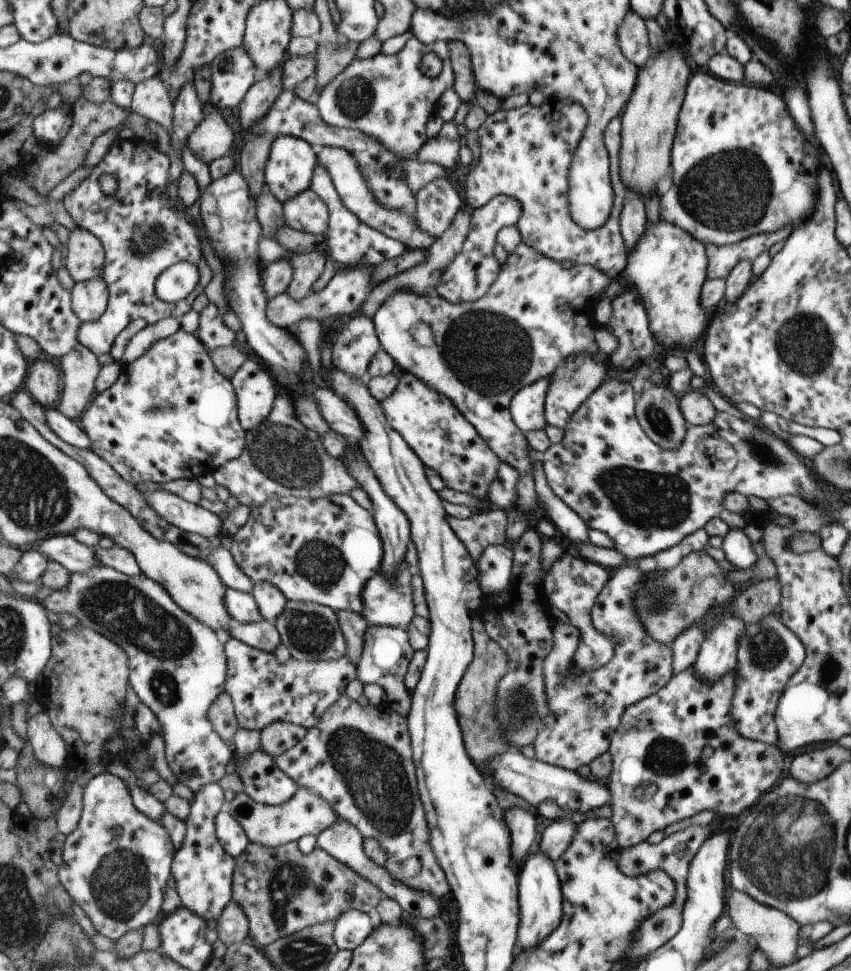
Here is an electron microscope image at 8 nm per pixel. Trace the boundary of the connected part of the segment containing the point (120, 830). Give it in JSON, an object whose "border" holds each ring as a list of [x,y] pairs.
{"border":[[[109,772],[92,778],[83,793],[82,818],[75,833],[67,836],[59,869],[61,886],[90,918],[98,934],[119,941],[127,933],[144,930],[160,914],[164,886],[170,880],[174,843],[162,824],[134,806],[130,791],[118,776]]]}

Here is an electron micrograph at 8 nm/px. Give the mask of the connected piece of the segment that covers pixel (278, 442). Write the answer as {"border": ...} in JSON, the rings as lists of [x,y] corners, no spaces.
{"border":[[[281,387],[278,388],[277,398],[268,419],[264,420],[259,428],[247,432],[246,449],[243,455],[217,469],[213,476],[217,485],[226,487],[238,503],[246,505],[251,510],[263,506],[270,500],[283,497],[322,499],[334,494],[347,495],[358,487],[355,479],[348,475],[344,467],[343,454],[339,458],[333,458],[327,454],[321,438],[313,431],[306,429],[295,418],[295,395]]]}

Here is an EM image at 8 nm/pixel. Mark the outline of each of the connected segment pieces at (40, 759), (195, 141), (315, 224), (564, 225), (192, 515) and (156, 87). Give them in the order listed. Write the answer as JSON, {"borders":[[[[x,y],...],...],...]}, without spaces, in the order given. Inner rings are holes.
{"borders":[[[[45,712],[28,718],[28,740],[30,747],[34,749],[34,757],[38,764],[52,769],[60,770],[66,766],[67,744],[62,736],[55,730]]],[[[220,110],[206,115],[201,124],[189,135],[187,146],[195,158],[210,165],[214,160],[224,157],[232,148],[233,131],[224,120]]],[[[311,190],[300,192],[283,204],[283,222],[294,231],[324,235],[329,213],[324,202]]],[[[545,100],[540,108],[531,106],[529,102],[518,109],[501,110],[489,115],[488,119],[480,126],[478,132],[480,142],[480,160],[468,172],[466,178],[466,200],[472,209],[480,209],[492,198],[505,195],[514,198],[521,205],[520,221],[516,224],[521,242],[530,246],[539,254],[550,258],[558,263],[570,260],[576,265],[591,265],[594,269],[603,271],[612,279],[620,279],[627,260],[621,229],[619,226],[620,214],[626,197],[626,187],[623,184],[620,172],[620,146],[621,146],[621,120],[615,117],[603,131],[603,146],[610,156],[609,176],[613,187],[613,206],[606,223],[598,229],[583,230],[571,220],[569,214],[568,193],[568,168],[571,166],[576,148],[587,141],[590,136],[589,117],[584,108],[576,102],[566,100]]],[[[156,490],[144,496],[145,502],[156,515],[162,516],[182,531],[195,533],[210,540],[218,540],[224,533],[221,516],[209,512],[201,505],[187,502],[164,490]]],[[[160,76],[135,84],[131,110],[147,120],[156,122],[170,135],[175,117],[174,102]]]]}

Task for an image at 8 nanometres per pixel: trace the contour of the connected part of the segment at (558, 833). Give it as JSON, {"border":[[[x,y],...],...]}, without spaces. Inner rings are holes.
{"border":[[[564,815],[548,824],[539,836],[537,847],[555,862],[572,843],[576,828],[577,824],[572,822],[571,815]]]}

